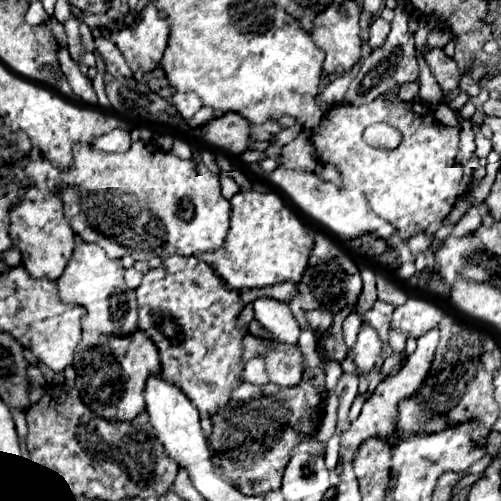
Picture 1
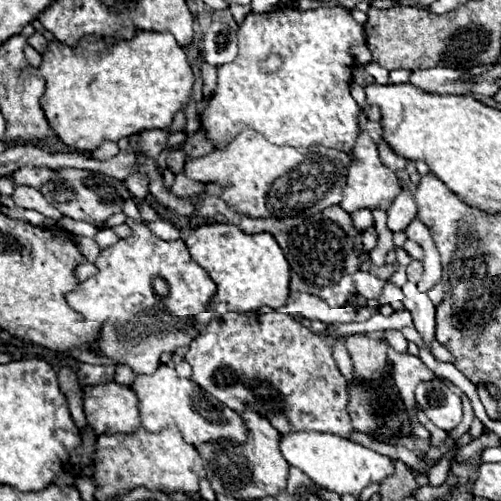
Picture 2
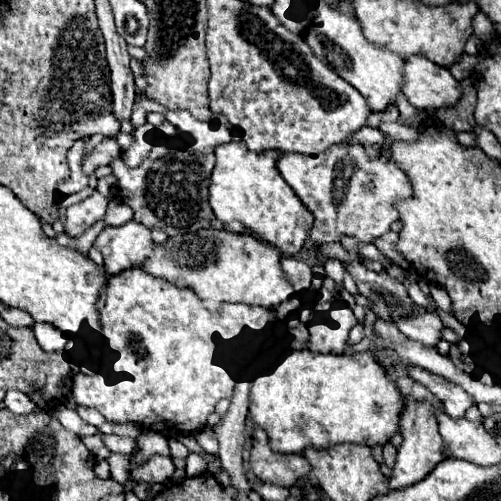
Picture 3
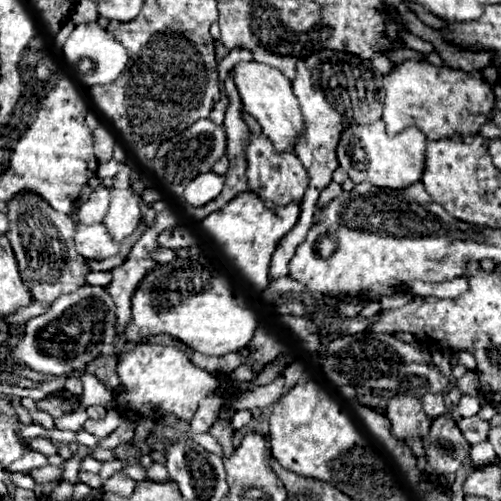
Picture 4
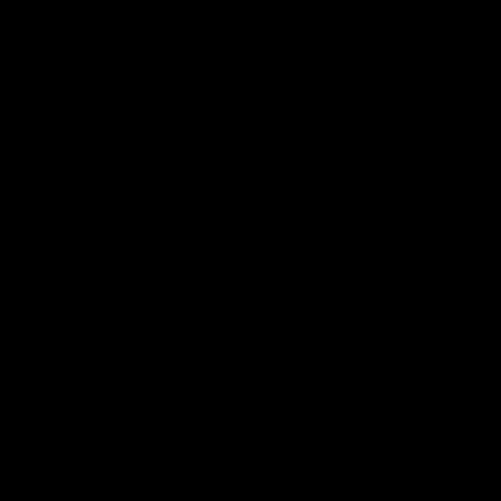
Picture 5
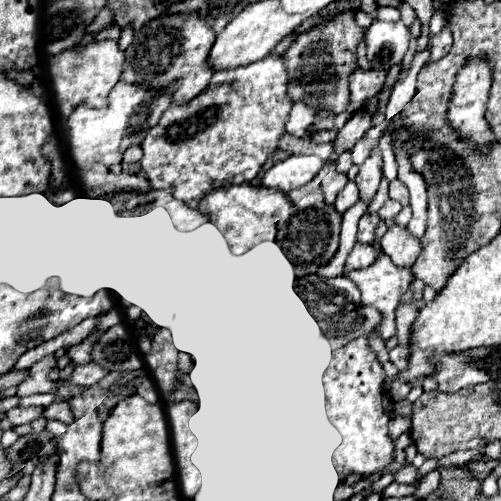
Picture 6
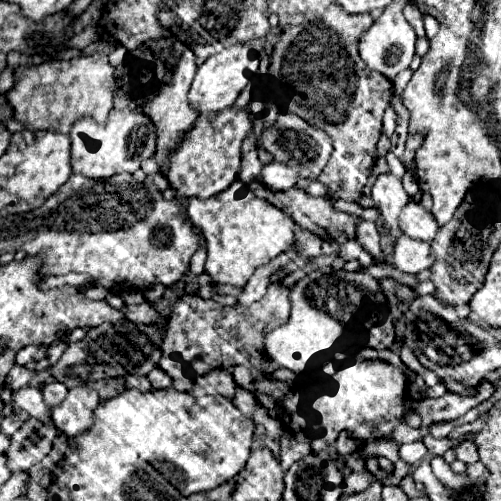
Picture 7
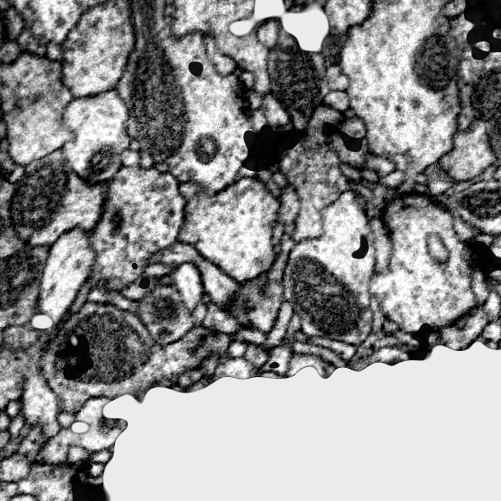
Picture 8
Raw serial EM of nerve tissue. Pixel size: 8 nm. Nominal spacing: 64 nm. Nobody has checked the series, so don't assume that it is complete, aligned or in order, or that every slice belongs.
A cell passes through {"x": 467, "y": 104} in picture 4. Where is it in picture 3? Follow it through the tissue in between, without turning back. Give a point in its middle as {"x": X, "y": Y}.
{"x": 391, "y": 19}

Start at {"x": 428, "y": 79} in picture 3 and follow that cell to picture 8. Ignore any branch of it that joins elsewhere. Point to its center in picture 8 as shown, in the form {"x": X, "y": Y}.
{"x": 96, "y": 51}

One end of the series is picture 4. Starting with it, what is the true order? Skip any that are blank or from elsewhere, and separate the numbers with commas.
4, 7, 8, 1, 6, 2, 3

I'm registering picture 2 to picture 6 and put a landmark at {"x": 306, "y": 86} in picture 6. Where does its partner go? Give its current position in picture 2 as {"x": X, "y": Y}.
{"x": 357, "y": 387}

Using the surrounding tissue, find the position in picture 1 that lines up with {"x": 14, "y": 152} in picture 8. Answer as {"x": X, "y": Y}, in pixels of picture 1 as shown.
{"x": 50, "y": 357}

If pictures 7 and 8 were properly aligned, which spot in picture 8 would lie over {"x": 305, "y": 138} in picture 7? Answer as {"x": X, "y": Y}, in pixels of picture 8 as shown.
{"x": 158, "y": 316}

